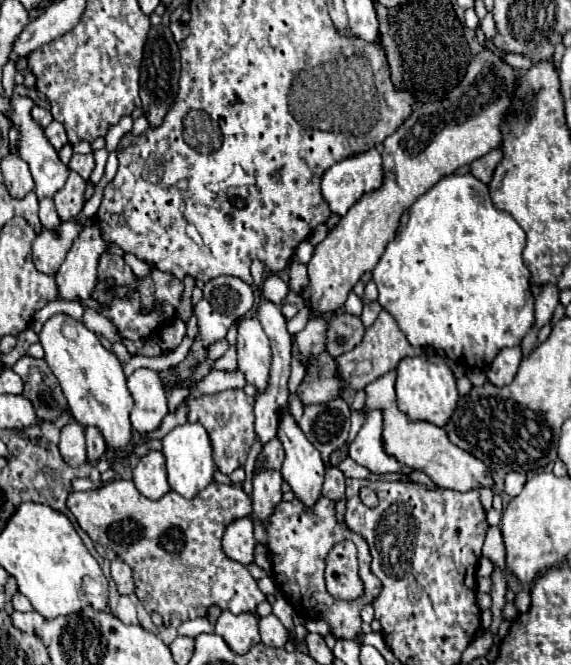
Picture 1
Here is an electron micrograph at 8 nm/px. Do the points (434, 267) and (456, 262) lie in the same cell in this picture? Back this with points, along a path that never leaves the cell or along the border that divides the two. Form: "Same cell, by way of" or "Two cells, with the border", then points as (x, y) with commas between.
Same cell, by way of (445, 263)

